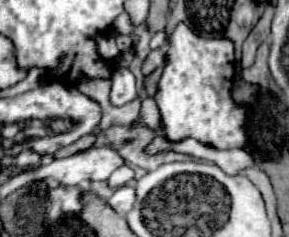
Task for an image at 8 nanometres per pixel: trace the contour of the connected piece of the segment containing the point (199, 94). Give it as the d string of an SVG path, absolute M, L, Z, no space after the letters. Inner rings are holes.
M178 24L172 34L172 46L166 56L166 68L160 78L156 102L162 112L162 124L170 142L188 136L218 150L242 148L246 144L246 110L236 106L230 96L234 78L234 46L226 38L200 38L186 24Z

